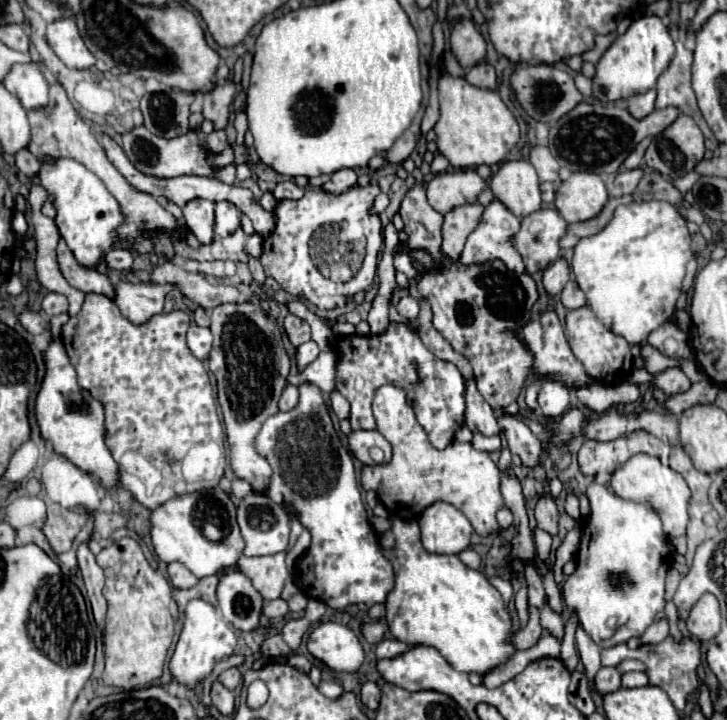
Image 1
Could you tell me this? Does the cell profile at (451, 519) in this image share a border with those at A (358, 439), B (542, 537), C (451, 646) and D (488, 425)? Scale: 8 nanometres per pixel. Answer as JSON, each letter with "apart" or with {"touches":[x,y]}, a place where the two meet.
{"A":"apart","B":"apart","C":{"touches":[425,548]},"D":"apart"}

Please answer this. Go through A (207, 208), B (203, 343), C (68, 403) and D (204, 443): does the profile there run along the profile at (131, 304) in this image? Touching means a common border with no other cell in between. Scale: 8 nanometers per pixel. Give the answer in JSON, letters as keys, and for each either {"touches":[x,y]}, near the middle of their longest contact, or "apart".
{"A":"apart","B":"apart","C":"apart","D":{"touches":[129,319]}}

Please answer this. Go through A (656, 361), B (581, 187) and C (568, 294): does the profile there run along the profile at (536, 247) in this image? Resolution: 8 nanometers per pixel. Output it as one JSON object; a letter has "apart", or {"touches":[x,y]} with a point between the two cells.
{"A":"apart","B":{"touches":[560,215]},"C":"apart"}

